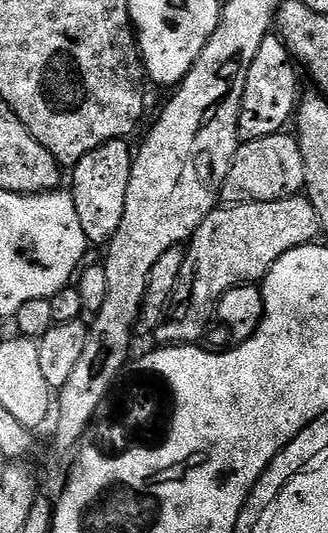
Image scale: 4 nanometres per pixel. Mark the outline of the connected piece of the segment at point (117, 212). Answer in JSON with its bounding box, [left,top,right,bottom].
[71,138,135,245]

